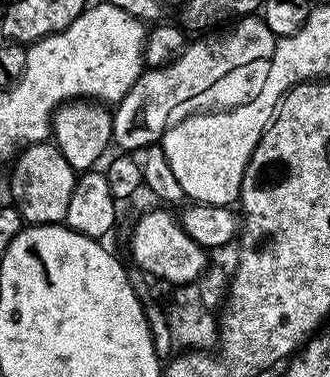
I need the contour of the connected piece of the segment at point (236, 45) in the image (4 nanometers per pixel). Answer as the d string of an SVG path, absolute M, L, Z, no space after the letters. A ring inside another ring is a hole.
M243 16L231 26L188 42L186 49L165 67L148 68L118 100L112 119L112 142L118 150L135 153L158 144L170 124L170 111L181 99L202 93L228 72L258 59L270 59L275 52L275 34L260 16Z

